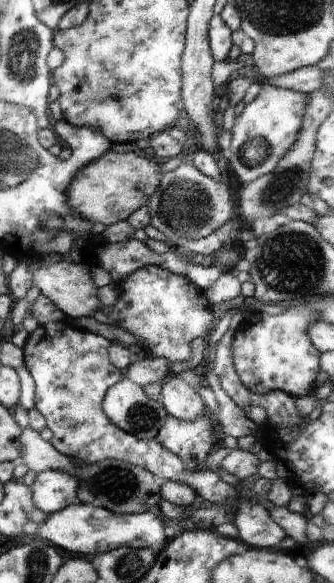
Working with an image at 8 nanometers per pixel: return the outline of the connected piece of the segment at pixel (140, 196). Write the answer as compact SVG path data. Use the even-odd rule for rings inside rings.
M108 151L88 167L82 168L65 193L72 212L78 212L80 218L92 224L100 222L109 227L127 220L140 206L146 207L161 186L163 178L164 172L160 163L152 162L146 155L140 157L136 153L118 154Z

